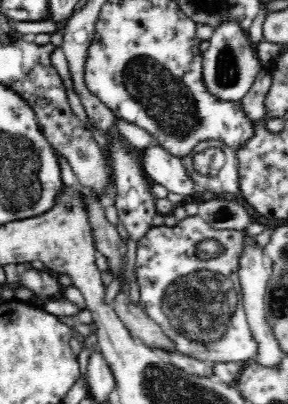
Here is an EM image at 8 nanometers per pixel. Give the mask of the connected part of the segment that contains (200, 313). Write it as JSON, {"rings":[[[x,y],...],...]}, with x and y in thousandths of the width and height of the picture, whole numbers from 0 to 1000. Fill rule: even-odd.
{"rings":[[[691,530],[622,547],[604,562],[531,562],[497,592],[476,599],[465,676],[483,705],[486,762],[524,795],[566,812],[566,819],[615,851],[635,879],[691,894],[788,899],[799,894],[868,896],[892,869],[872,817],[854,792],[847,755],[826,715],[837,639],[854,614],[847,569],[736,567]],[[747,589],[774,604],[774,631],[753,644],[698,646],[670,634],[670,611],[691,592]]]}

